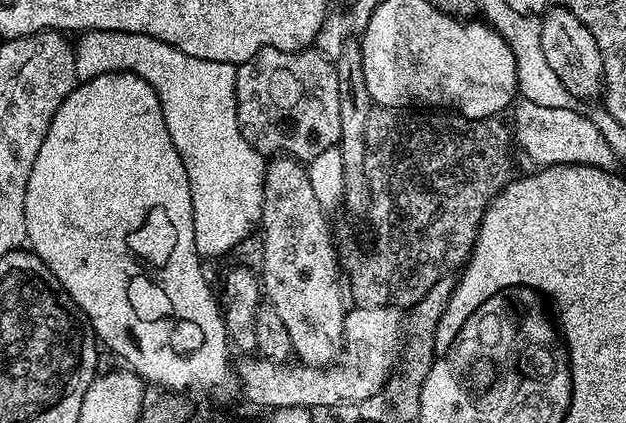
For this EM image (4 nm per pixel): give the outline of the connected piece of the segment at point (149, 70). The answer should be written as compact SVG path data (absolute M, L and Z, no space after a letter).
M89 30L78 35L79 42L74 43L75 47L75 77L79 82L88 82L97 76L106 74L136 74L141 76L157 92L161 100L161 112L165 116L165 128L169 128L169 136L185 164L185 172L189 176L189 188L191 189L191 203L193 204L193 240L197 252L204 258L219 258L222 254L230 252L234 246L239 246L251 234L251 229L258 227L263 221L263 179L265 177L265 158L258 150L254 150L245 140L245 136L239 127L237 120L237 104L235 103L235 72L236 63L218 62L217 60L201 60L178 50L176 46L169 45L161 39L149 34L138 34L137 32L125 32L124 30Z

